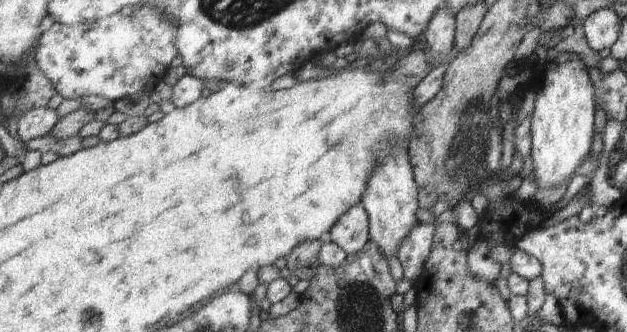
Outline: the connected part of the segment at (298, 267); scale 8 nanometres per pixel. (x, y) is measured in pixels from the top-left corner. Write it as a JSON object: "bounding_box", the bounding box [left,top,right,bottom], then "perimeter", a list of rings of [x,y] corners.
{"bounding_box":[286,240,325,280],"perimeter":[[[307,240],[301,242],[286,258],[287,268],[298,279],[310,280],[320,268],[319,252],[325,240]]]}

